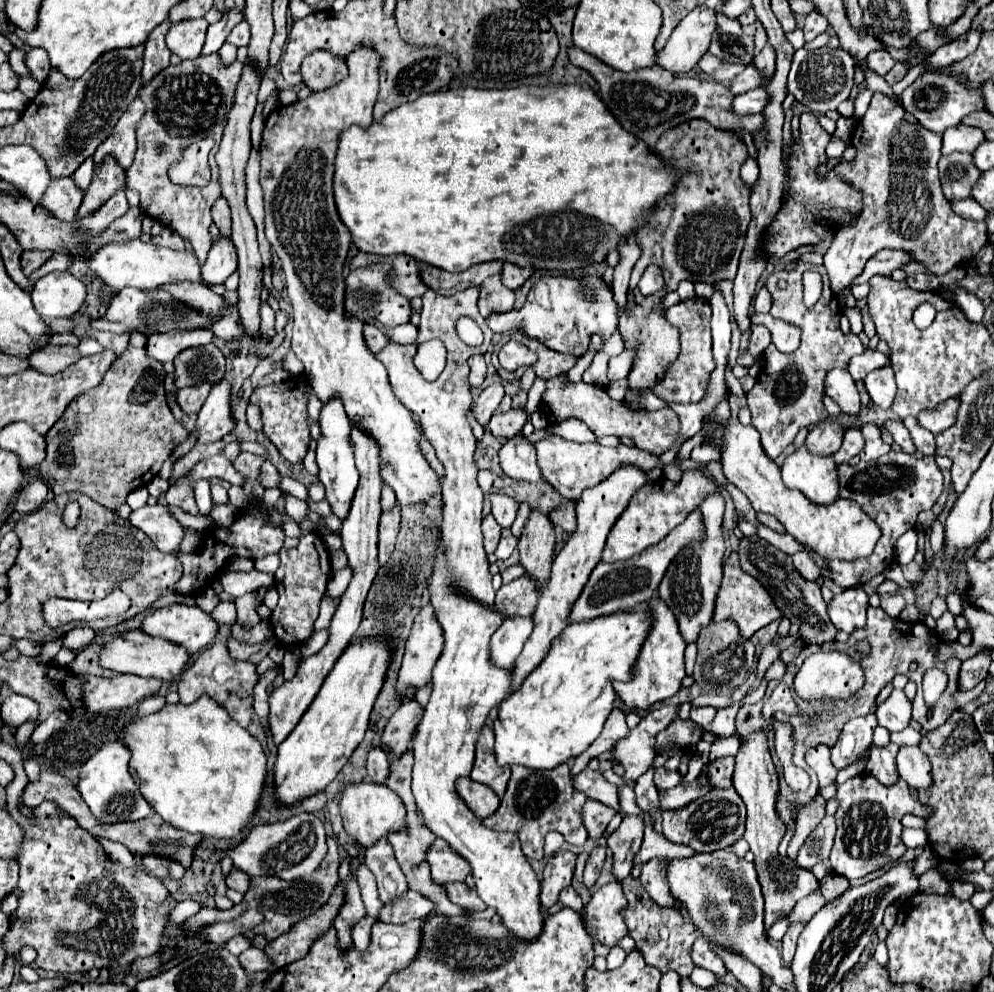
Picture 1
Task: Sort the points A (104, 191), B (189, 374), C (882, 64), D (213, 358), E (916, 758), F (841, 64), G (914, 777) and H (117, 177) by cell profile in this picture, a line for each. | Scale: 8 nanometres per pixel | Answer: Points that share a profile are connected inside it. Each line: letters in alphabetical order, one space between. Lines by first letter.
A H
B D
C
E G
F

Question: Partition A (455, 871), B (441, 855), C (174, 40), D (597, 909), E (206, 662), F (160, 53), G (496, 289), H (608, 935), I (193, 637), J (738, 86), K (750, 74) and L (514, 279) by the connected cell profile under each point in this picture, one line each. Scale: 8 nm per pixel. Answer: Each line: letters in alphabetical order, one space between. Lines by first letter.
A B
C
D H
E
F
G
I
J K
L

